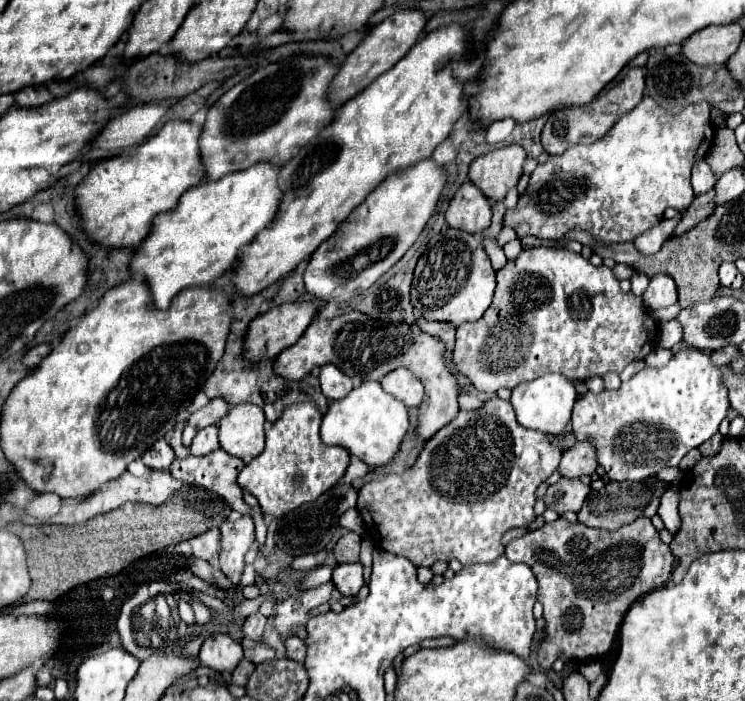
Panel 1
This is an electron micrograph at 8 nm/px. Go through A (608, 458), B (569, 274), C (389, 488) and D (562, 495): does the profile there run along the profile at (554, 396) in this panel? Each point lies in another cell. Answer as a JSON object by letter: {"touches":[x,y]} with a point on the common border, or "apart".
{"A":{"touches":[572,408]},"B":{"touches":[544,374]},"C":{"touches":[521,424]},"D":"apart"}

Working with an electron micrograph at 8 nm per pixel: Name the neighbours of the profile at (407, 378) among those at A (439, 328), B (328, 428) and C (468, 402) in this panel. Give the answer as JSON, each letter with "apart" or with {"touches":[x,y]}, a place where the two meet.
{"A":"apart","B":{"touches":[393,395]},"C":"apart"}

